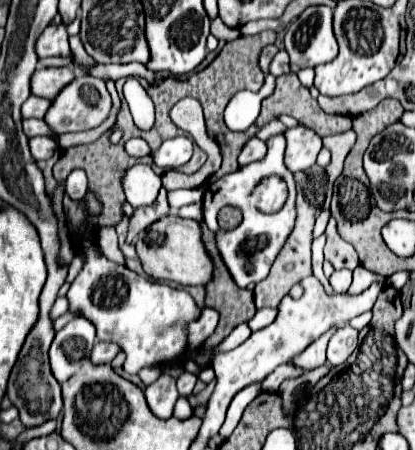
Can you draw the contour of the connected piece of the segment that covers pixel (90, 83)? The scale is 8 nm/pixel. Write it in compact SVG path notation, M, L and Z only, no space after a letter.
M85 75L85 77L75 77L69 85L65 85L65 89L61 89L61 93L57 93L43 119L49 125L49 129L53 129L55 135L61 135L69 131L93 129L109 117L109 111L111 111L111 95L105 83L101 79Z

